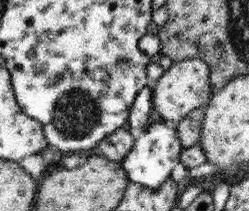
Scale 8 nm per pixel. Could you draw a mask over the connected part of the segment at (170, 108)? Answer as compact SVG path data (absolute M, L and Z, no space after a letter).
M193 57L179 62L174 62L168 70L156 81L156 85L151 88L152 105L156 113L162 117L162 121L170 120L182 122L186 115L191 114L197 107L202 106L203 101L210 97L209 64L204 59Z

